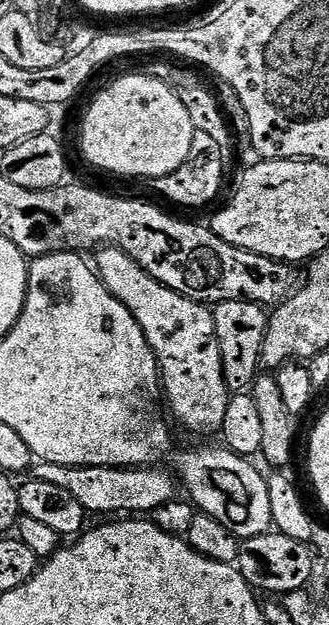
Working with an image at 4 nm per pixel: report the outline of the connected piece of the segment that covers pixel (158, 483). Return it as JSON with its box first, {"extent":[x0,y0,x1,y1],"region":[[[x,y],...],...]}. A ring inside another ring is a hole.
{"extent":[32,461,176,515],"region":[[[47,461],[35,464],[32,469],[33,476],[44,483],[56,483],[56,487],[64,487],[64,491],[69,491],[75,499],[80,503],[80,507],[86,509],[87,514],[94,513],[114,513],[110,515],[150,515],[162,504],[167,504],[169,501],[175,500],[174,481],[176,485],[176,477],[173,472],[165,473],[162,469],[154,469],[155,467],[135,467],[133,469],[117,469],[116,467],[80,467],[79,465],[57,465],[56,463],[48,463]]]}

